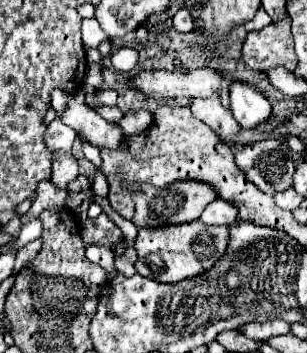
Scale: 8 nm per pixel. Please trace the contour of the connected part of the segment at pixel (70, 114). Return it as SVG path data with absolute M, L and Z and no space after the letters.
M75 91L67 95L67 109L59 117L65 125L73 127L79 135L87 139L87 143L97 147L117 149L123 139L123 129L117 123L105 121L99 113L83 101L83 91Z

